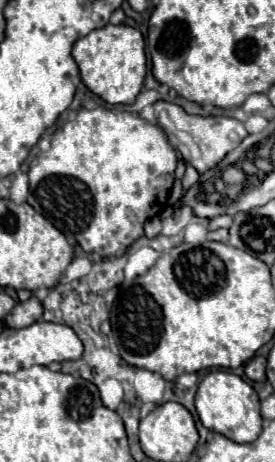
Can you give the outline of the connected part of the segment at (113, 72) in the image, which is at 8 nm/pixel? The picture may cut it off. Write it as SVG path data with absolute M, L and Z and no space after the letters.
M106 25L78 39L72 47L72 57L80 69L84 85L110 105L132 105L146 77L144 37L128 25Z

